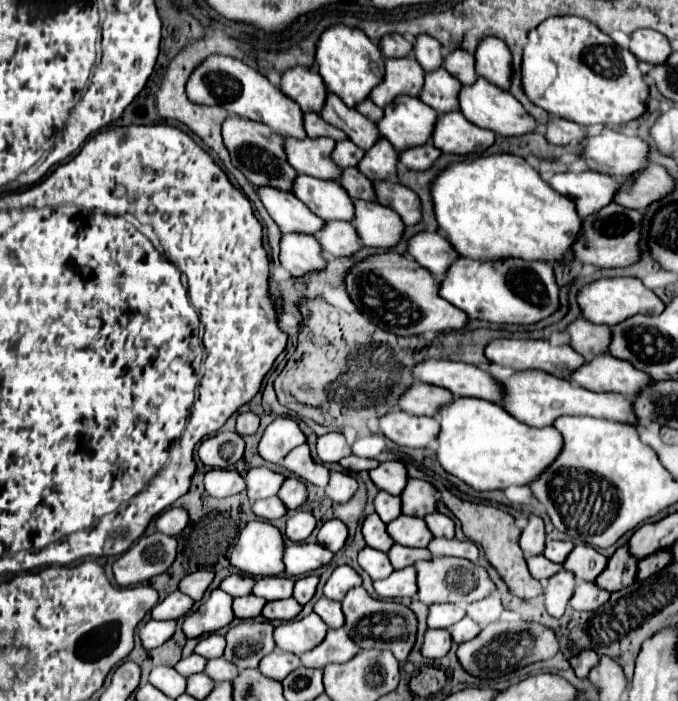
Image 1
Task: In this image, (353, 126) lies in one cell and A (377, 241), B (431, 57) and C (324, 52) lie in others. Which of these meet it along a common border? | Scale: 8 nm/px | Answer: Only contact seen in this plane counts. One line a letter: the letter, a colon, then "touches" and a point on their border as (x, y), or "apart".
A: apart
B: apart
C: touches (341, 99)

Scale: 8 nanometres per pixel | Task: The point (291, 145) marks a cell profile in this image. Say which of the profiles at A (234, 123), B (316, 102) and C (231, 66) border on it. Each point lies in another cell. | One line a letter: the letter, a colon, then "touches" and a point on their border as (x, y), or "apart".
A: touches (286, 157)
B: apart
C: touches (294, 137)

